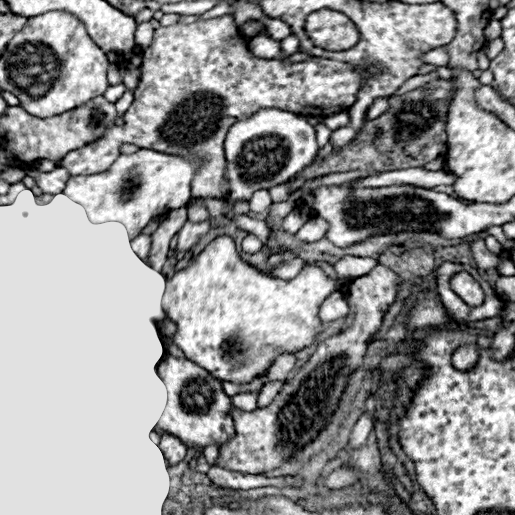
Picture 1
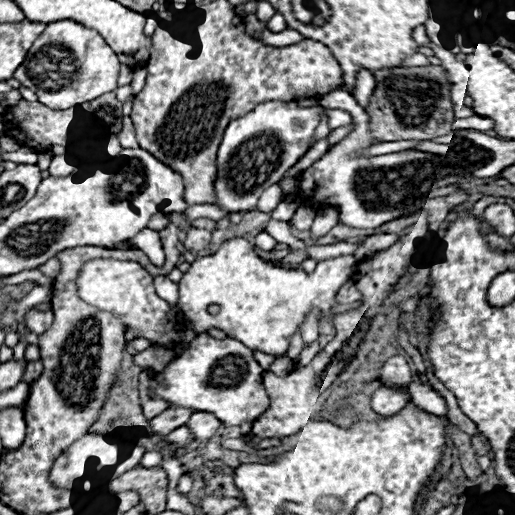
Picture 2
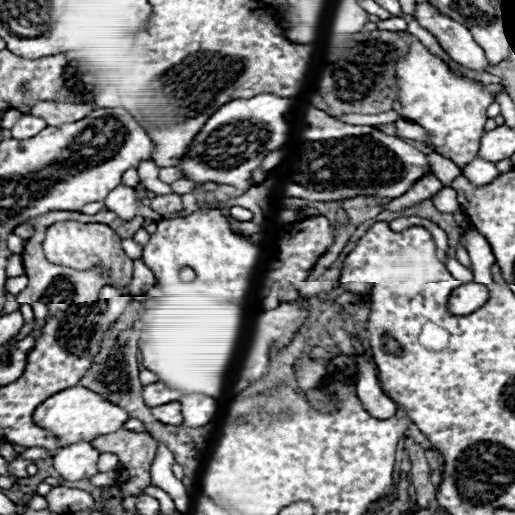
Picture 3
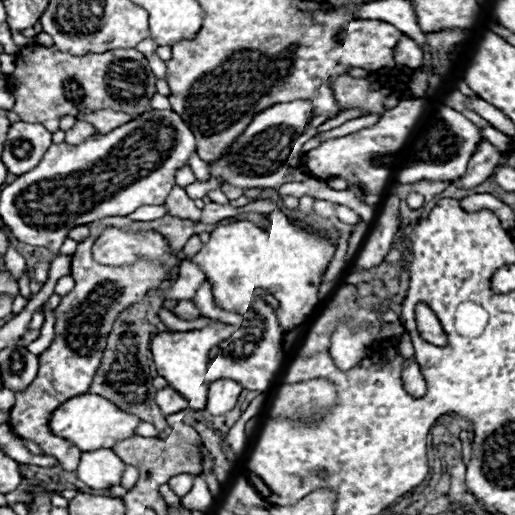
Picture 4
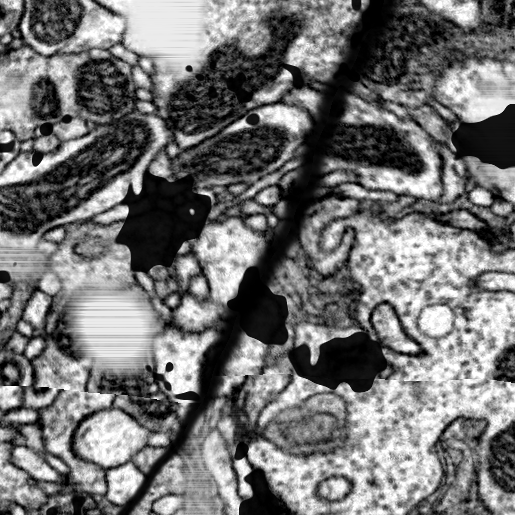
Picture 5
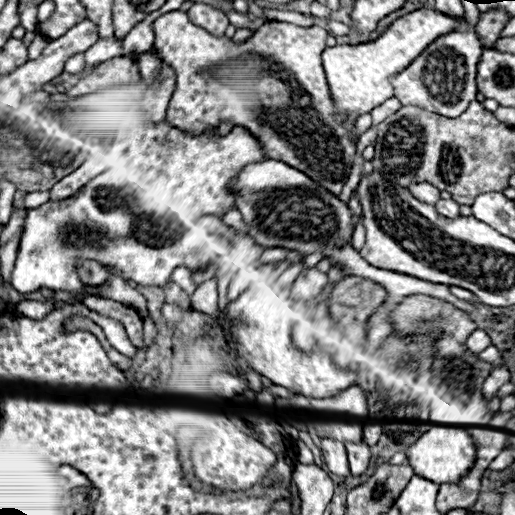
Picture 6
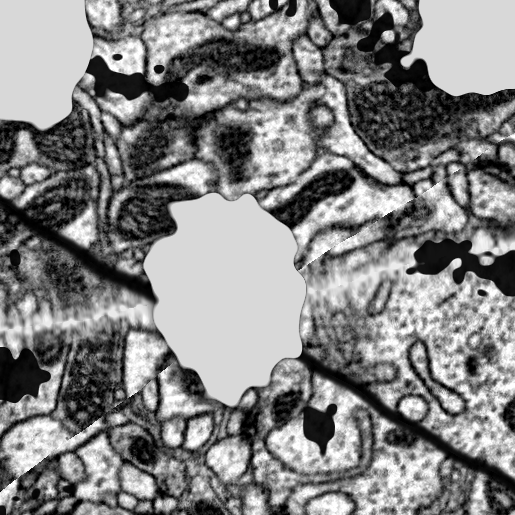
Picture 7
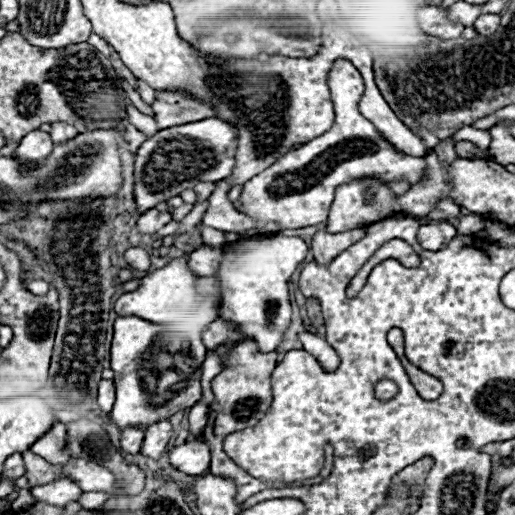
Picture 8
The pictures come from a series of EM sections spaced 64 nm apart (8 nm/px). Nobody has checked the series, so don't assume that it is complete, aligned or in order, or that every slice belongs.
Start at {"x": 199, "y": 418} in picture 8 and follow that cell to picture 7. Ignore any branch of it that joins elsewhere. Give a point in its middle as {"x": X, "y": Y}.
{"x": 236, "y": 424}

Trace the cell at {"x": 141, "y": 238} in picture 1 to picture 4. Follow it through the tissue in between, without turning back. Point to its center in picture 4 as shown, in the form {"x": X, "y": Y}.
{"x": 179, "y": 204}

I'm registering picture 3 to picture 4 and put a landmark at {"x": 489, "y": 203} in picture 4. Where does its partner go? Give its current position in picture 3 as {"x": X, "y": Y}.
{"x": 423, "y": 225}

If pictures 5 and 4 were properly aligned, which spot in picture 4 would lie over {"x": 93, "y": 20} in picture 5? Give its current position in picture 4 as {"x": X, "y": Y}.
{"x": 117, "y": 16}

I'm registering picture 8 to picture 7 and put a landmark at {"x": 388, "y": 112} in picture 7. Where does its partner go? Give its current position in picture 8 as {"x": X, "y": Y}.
{"x": 415, "y": 80}

